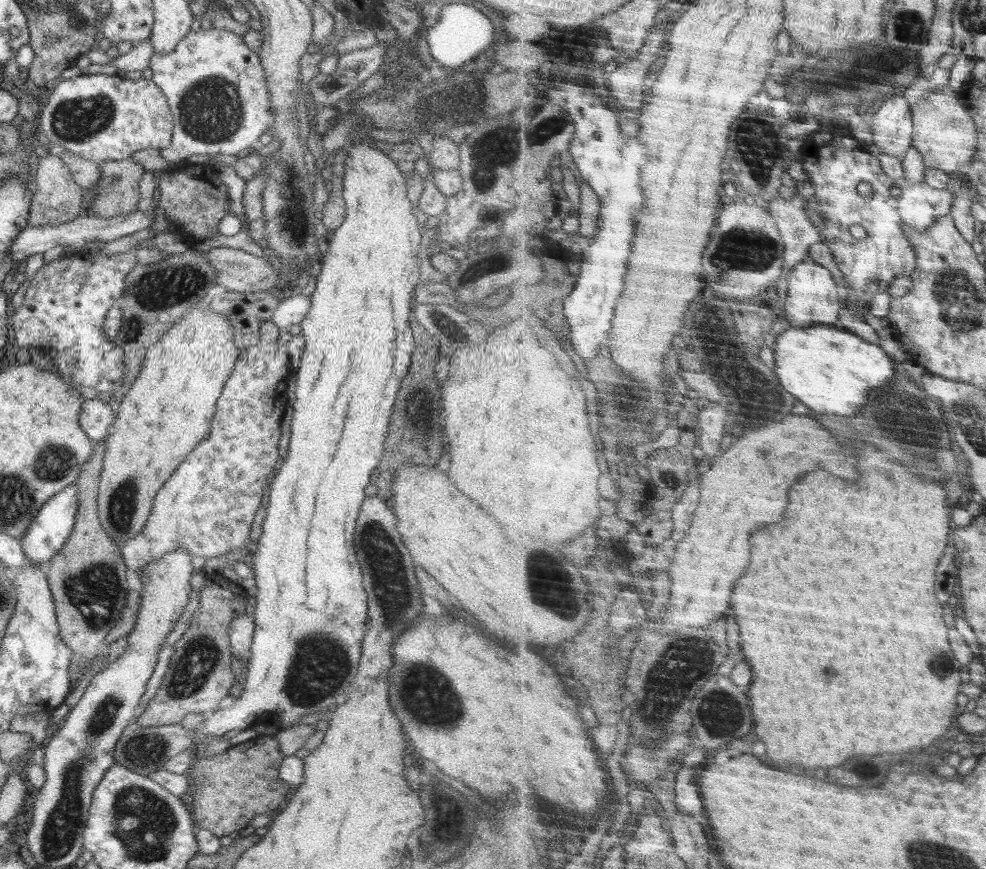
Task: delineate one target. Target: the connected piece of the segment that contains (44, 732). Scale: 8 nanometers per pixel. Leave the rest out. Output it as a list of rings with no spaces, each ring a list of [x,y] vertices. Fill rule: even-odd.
[[[40,712],[40,714],[26,714],[26,716],[16,716],[10,720],[10,731],[22,732],[33,735],[34,750],[30,755],[30,759],[35,764],[43,767],[44,747],[50,734],[51,712]]]

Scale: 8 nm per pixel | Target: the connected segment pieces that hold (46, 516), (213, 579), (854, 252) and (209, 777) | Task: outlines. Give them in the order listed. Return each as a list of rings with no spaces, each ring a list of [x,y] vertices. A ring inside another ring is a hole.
[[[73,483],[55,496],[52,496],[38,510],[34,521],[30,524],[28,531],[20,538],[22,549],[28,555],[29,564],[45,565],[52,556],[56,555],[66,543],[73,532],[76,523],[76,512],[78,512],[77,486]]]
[[[206,573],[205,578],[206,581],[200,591],[200,605],[192,614],[190,621],[188,621],[188,629],[173,647],[174,654],[172,655],[168,672],[164,674],[162,686],[158,688],[156,696],[148,702],[148,706],[138,716],[136,723],[139,726],[178,724],[184,716],[188,716],[192,712],[202,714],[203,712],[208,712],[208,710],[219,710],[220,700],[226,698],[226,694],[229,693],[228,689],[232,688],[234,684],[234,673],[232,673],[233,652],[231,651],[228,628],[230,622],[236,616],[244,614],[248,596],[240,585],[227,579],[224,574]]]
[[[842,130],[816,131],[804,145],[802,153],[803,168],[816,190],[808,203],[808,216],[820,228],[824,243],[831,249],[845,275],[849,287],[840,287],[845,308],[852,309],[854,314],[866,320],[876,295],[888,292],[896,278],[912,278],[918,270],[919,252],[904,226],[912,226],[926,234],[942,216],[952,214],[958,199],[957,192],[940,190],[927,182],[910,182],[905,177],[892,178],[884,170],[881,159],[870,154],[868,143]],[[862,182],[872,186],[872,197],[860,194]],[[897,185],[902,194],[894,198],[892,188]],[[858,224],[867,231],[865,239],[852,234],[852,226]]]
[[[269,735],[254,737],[217,755],[207,755],[201,750],[200,754],[197,754],[196,751],[196,756],[187,771],[187,777],[190,779],[187,800],[196,828],[209,830],[220,838],[246,828],[249,820],[256,814],[266,814],[274,819],[297,789],[297,785],[288,784],[279,777],[279,768],[284,757],[277,738]]]

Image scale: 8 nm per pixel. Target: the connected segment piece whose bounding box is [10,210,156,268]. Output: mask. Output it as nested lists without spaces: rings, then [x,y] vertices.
[[[140,210],[132,211],[130,213],[116,215],[110,218],[92,216],[89,217],[86,213],[79,214],[74,220],[60,223],[59,225],[42,225],[35,227],[28,225],[24,230],[21,230],[12,241],[10,246],[10,255],[12,256],[12,263],[17,268],[21,268],[23,263],[34,254],[43,254],[46,250],[54,248],[55,246],[63,246],[68,250],[78,251],[85,243],[94,241],[110,242],[128,234],[134,234],[138,230],[144,228],[152,228],[155,222],[156,212],[151,213],[142,212]]]

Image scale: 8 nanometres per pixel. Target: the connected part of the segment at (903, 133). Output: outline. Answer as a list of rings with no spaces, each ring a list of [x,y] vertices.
[[[906,89],[888,97],[874,111],[872,124],[875,144],[894,157],[904,159],[915,141],[914,105],[906,98]]]

